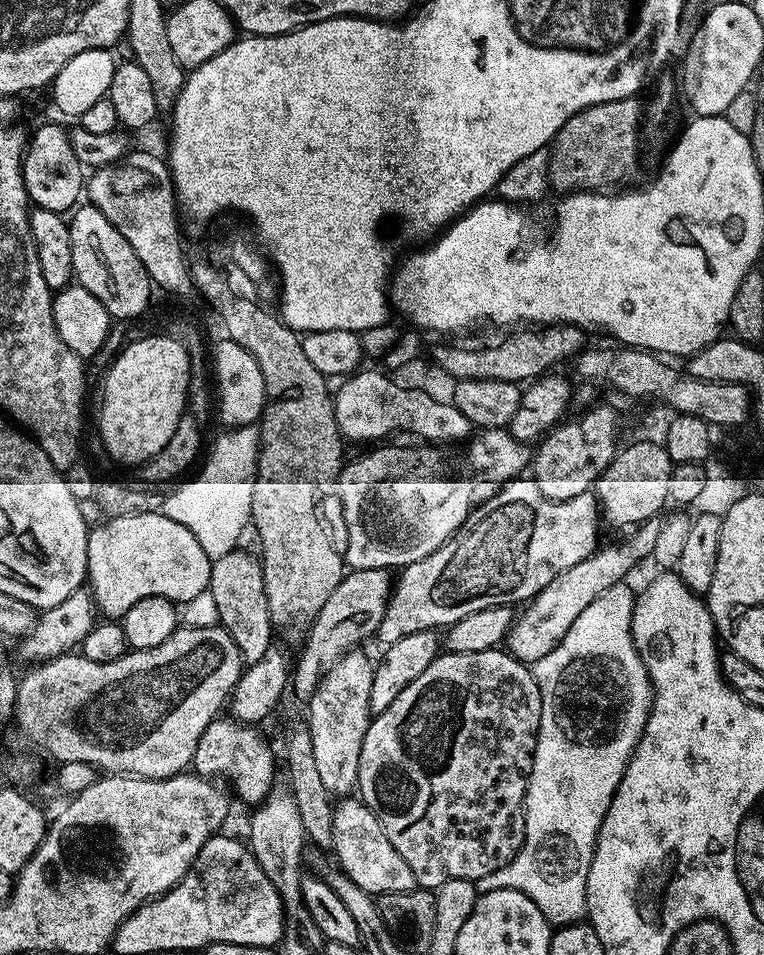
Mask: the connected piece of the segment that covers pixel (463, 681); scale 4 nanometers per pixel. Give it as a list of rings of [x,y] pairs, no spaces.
[[[500,648],[482,650],[474,654],[449,651],[439,654],[418,678],[398,694],[398,698],[395,698],[386,710],[373,715],[358,760],[358,796],[376,815],[386,838],[390,838],[390,846],[394,846],[394,850],[402,854],[419,887],[435,890],[442,886],[442,882],[450,882],[454,878],[479,882],[483,876],[494,874],[494,870],[506,866],[520,853],[524,841],[524,795],[532,773],[532,759],[536,753],[536,739],[541,722],[542,694],[538,690],[538,682],[532,676],[531,667],[523,660],[517,660],[511,652]]]

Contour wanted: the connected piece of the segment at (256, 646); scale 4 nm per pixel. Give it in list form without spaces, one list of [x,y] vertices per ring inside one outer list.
[[[243,550],[222,554],[222,558],[212,562],[208,583],[208,590],[212,592],[215,605],[218,606],[219,623],[228,631],[230,638],[234,638],[241,661],[248,666],[258,662],[274,644],[270,606],[264,593],[264,566],[253,553],[252,556]]]

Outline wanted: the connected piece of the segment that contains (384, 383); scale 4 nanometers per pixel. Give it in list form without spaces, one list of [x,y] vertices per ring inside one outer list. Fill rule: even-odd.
[[[357,370],[353,372],[351,376],[347,377],[347,379],[345,379],[343,383],[341,383],[344,385],[342,385],[341,388],[338,390],[335,389],[334,392],[334,403],[337,409],[339,409],[339,411],[342,413],[342,436],[345,441],[351,442],[351,440],[376,440],[372,442],[380,442],[383,441],[380,440],[383,438],[383,436],[388,436],[391,434],[391,432],[413,432],[414,435],[421,436],[421,438],[424,439],[421,441],[435,442],[437,445],[443,446],[442,444],[448,444],[451,442],[451,440],[462,440],[467,436],[468,431],[473,431],[474,425],[472,425],[470,421],[466,418],[466,414],[462,414],[462,410],[458,410],[456,408],[455,404],[451,402],[445,402],[445,404],[443,404],[442,401],[435,400],[435,398],[432,397],[430,393],[423,392],[423,390],[420,388],[403,388],[402,385],[395,384],[395,382],[392,381],[390,377],[383,376],[383,374],[388,375],[385,374],[383,371],[380,371],[381,373],[364,371],[365,370]]]

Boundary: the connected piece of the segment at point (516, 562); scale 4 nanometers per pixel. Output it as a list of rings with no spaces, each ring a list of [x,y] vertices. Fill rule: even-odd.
[[[524,479],[507,480],[497,487],[495,494],[485,504],[477,506],[441,548],[418,562],[406,565],[395,577],[392,597],[388,599],[378,633],[382,645],[389,646],[419,631],[447,629],[466,618],[466,614],[474,614],[474,610],[503,604],[523,605],[550,586],[562,570],[570,570],[570,566],[578,566],[578,562],[592,556],[601,543],[602,529],[600,502],[595,491],[578,494],[578,498],[554,501],[538,490],[535,479]]]

